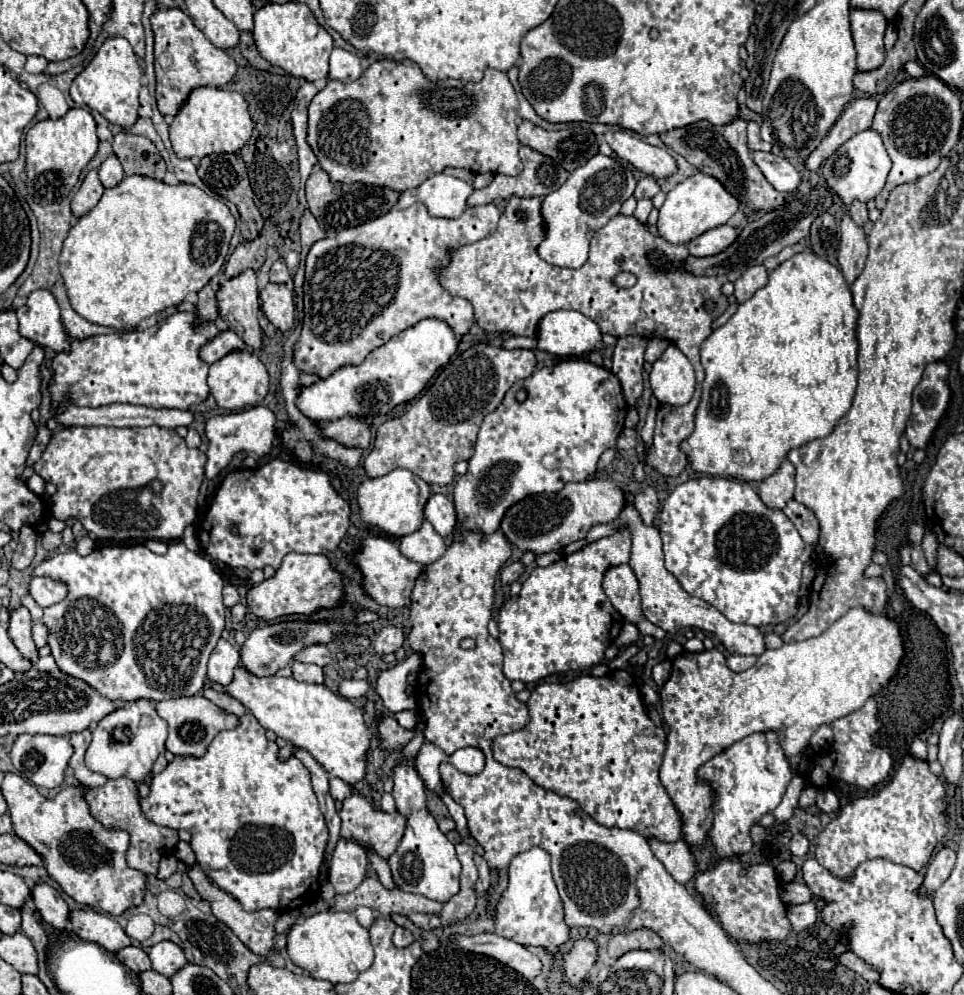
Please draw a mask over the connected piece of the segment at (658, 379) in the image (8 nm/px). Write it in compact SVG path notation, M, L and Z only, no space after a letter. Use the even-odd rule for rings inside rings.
M668 344L664 354L652 364L650 386L662 404L684 406L690 402L696 386L694 368L674 344Z

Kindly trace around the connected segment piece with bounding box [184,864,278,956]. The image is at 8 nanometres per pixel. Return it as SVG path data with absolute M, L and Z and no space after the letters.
M192 864L192 866L186 866L184 872L190 876L190 880L194 882L198 894L202 896L202 900L206 900L210 904L210 910L214 916L218 916L218 920L222 920L252 952L256 954L262 954L262 956L268 956L272 950L274 950L274 944L272 944L272 938L274 938L274 922L278 920L278 914L274 910L258 910L258 912L246 912L242 910L242 906L226 892L222 892L220 888L216 888L208 878L206 874L198 868L198 864Z

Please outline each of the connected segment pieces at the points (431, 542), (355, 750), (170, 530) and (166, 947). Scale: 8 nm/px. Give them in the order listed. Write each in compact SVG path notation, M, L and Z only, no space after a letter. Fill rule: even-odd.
M424 520L416 532L400 538L398 548L400 548L402 556L406 556L408 560L426 566L426 564L438 560L440 556L444 556L448 546L446 546L446 540L434 532L432 524Z
M238 666L228 686L210 680L206 680L206 686L240 700L266 730L272 730L278 738L284 738L296 748L310 752L330 776L340 778L346 784L356 784L364 778L366 750L372 736L364 724L362 712L350 700L334 694L324 684L306 684L296 682L294 678L278 676L258 678L244 666Z
M162 426L146 428L60 428L48 442L42 458L34 464L38 476L56 484L56 494L50 496L52 516L58 520L78 518L82 526L100 540L180 540L184 528L198 516L198 490L204 480L206 454L198 448L188 448L184 438Z
M162 940L158 944L154 944L148 950L150 962L152 962L152 970L170 976L170 972L176 972L178 968L182 968L182 964L186 964L186 956L182 952L182 948L170 940Z

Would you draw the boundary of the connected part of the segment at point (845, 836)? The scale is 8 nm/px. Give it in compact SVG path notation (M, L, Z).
M906 756L902 760L898 772L876 796L856 802L854 809L841 811L841 815L834 818L824 828L824 832L818 838L818 846L816 846L816 860L824 868L828 868L836 878L842 878L842 880L850 880L854 876L856 868L862 862L872 860L872 858L884 858L894 864L902 864L902 866L908 866L908 868L920 872L930 862L930 856L932 856L936 844L940 842L940 838L946 834L948 818L944 816L944 810L946 810L944 796L946 796L944 782L930 772L928 764L922 760L916 760L912 756Z

